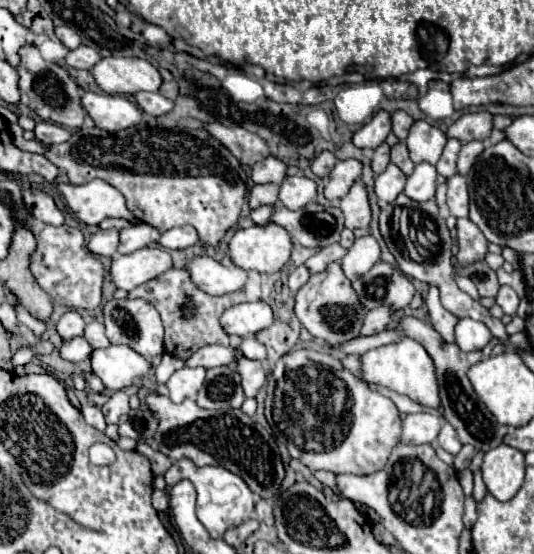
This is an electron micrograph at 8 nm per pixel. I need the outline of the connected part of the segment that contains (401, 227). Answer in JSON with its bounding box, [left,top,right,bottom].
[380,194,512,348]

